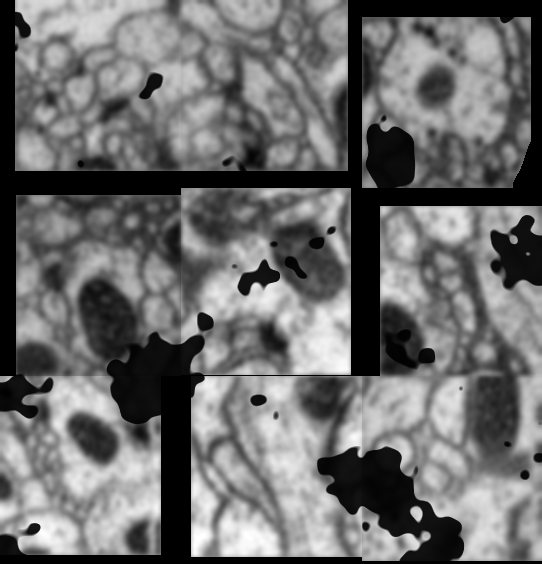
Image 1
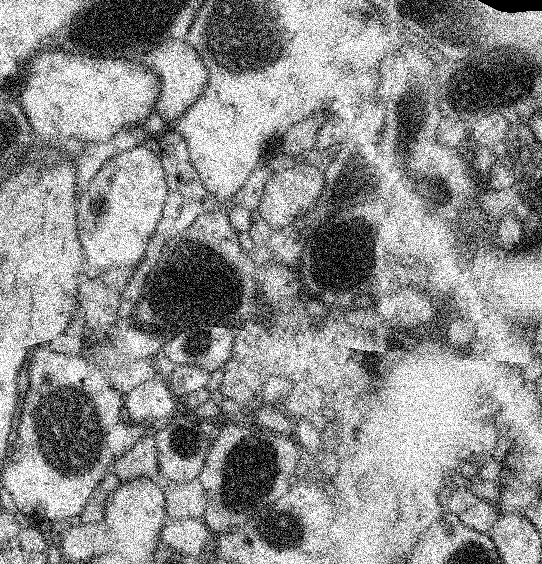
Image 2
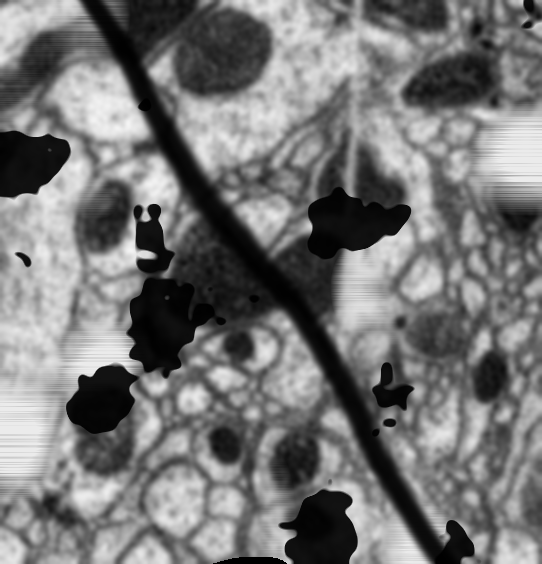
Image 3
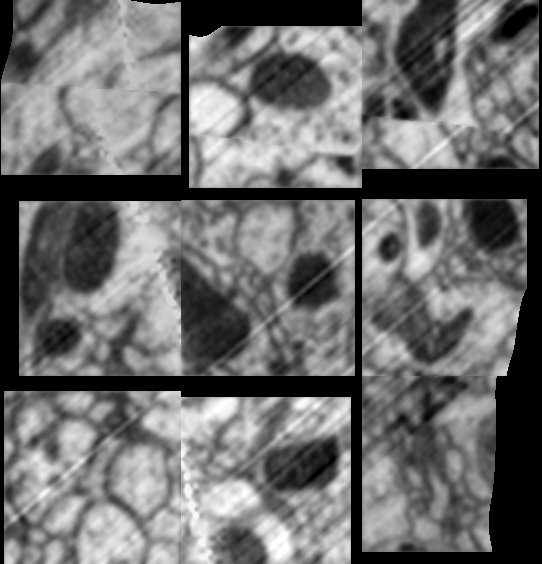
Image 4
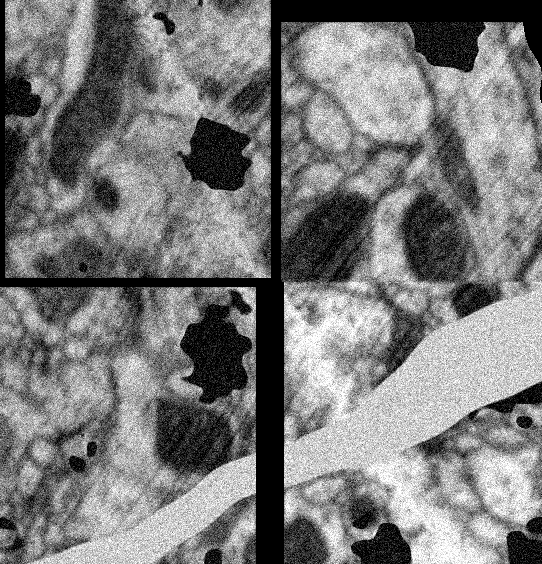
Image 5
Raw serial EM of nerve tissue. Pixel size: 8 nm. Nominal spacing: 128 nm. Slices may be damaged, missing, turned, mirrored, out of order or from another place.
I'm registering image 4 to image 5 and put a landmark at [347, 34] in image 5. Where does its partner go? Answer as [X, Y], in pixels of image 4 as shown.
[211, 94]

